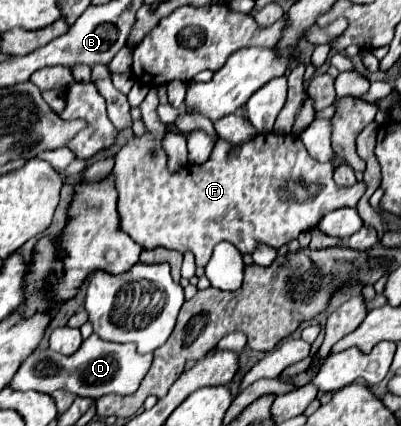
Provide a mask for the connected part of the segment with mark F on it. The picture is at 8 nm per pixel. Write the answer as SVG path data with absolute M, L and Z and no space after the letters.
M150 89L150 93L140 105L146 133L142 137L132 137L116 153L116 165L112 171L116 177L116 189L120 197L120 229L126 231L142 249L164 247L180 253L190 251L194 253L196 267L206 267L212 249L220 241L232 243L242 255L252 255L258 245L280 249L292 239L298 239L302 231L314 229L326 213L342 207L356 207L358 199L366 189L364 181L356 183L354 187L336 187L332 179L332 163L318 163L316 159L312 159L300 137L292 137L292 133L262 133L240 145L232 145L230 141L220 139L220 151L214 151L212 159L208 159L204 167L184 165L176 173L170 173L166 165L168 155L162 147L162 139L168 133L168 125L160 121L156 107L158 95L156 89Z

